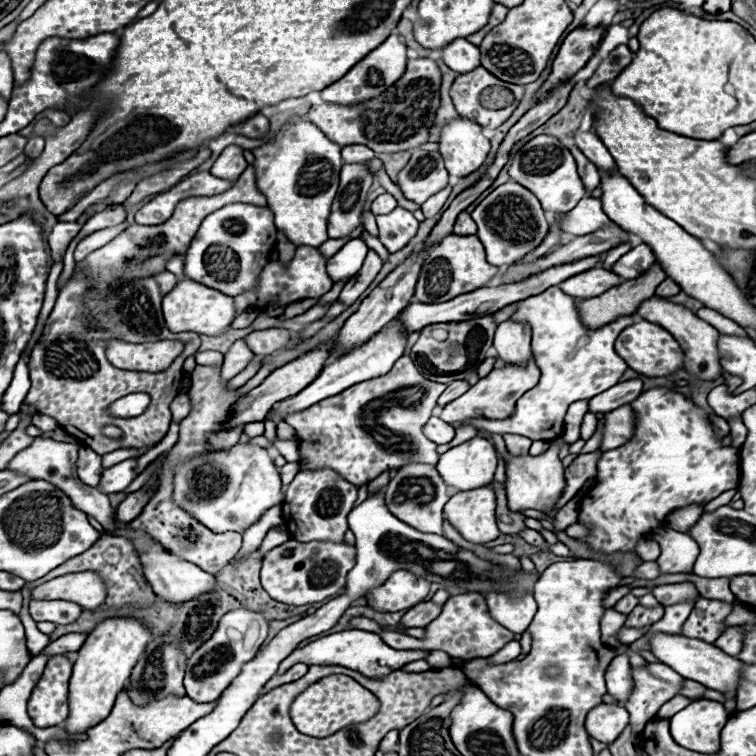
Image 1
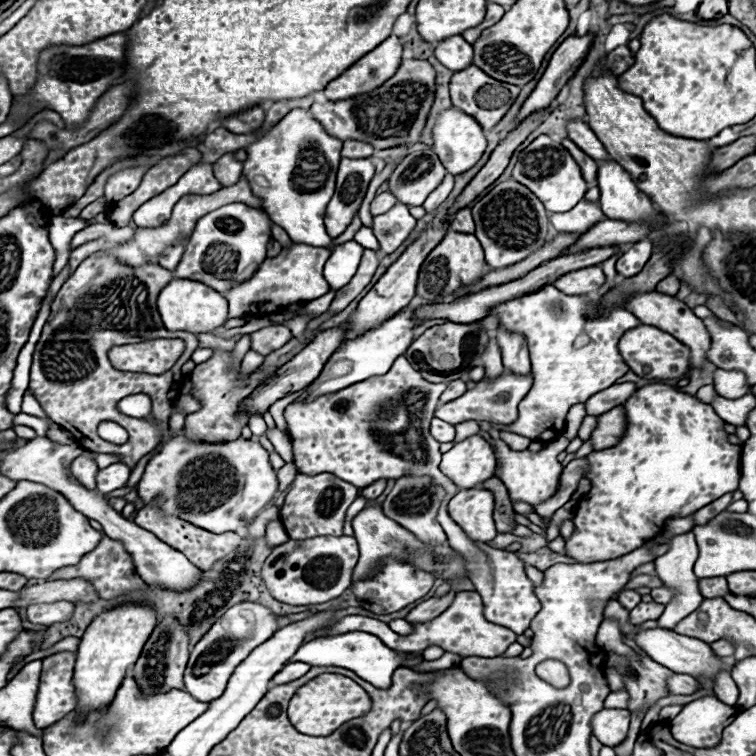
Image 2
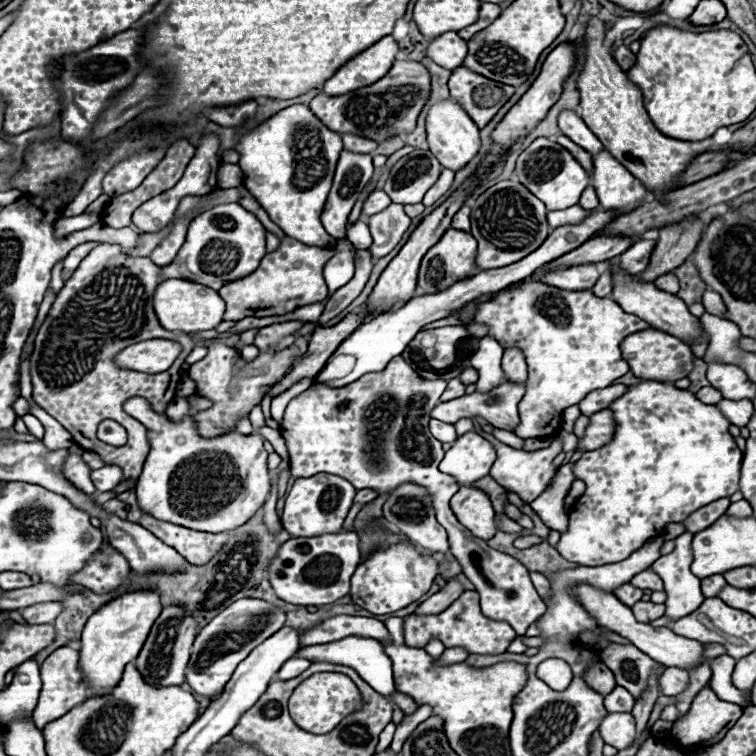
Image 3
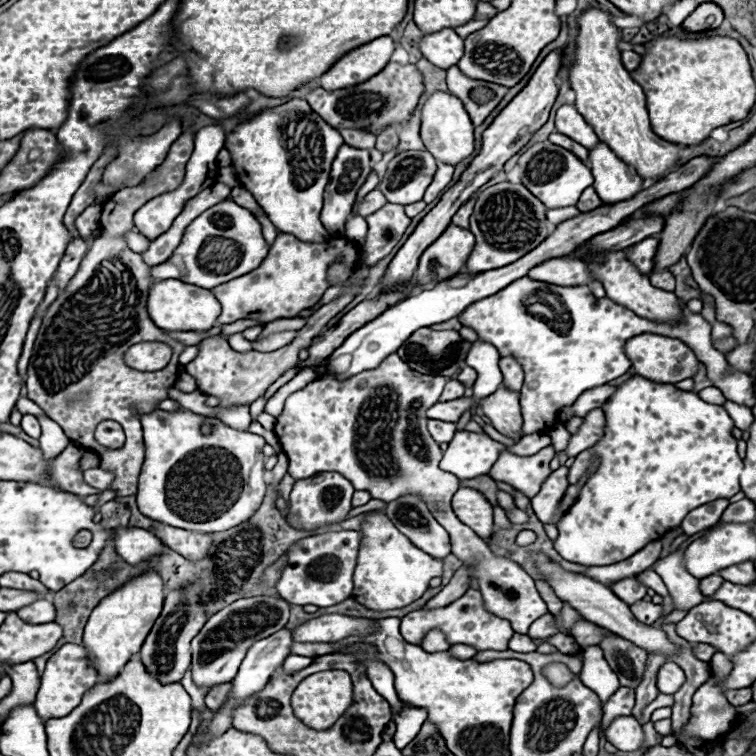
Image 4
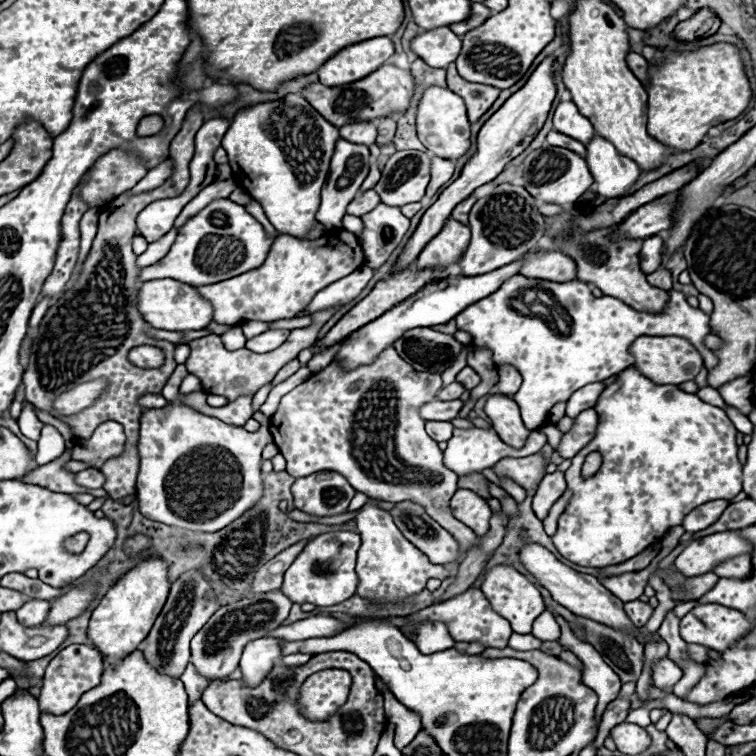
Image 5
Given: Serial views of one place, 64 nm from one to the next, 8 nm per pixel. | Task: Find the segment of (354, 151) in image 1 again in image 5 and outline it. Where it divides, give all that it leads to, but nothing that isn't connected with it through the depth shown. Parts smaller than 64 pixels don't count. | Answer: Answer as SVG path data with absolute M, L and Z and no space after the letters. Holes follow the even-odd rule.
M360 122L360 124L346 124L340 128L340 136L354 144L374 144L376 142L376 124L374 122Z

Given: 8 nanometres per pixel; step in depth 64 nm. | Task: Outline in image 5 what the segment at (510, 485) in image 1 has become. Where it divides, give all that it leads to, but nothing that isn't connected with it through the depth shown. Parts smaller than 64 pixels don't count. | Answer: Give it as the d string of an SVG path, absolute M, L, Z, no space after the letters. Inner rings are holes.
M532 454L526 458L502 458L494 466L494 472L498 476L512 478L522 488L530 490L530 488L536 488L542 476L546 474L546 460L540 454Z

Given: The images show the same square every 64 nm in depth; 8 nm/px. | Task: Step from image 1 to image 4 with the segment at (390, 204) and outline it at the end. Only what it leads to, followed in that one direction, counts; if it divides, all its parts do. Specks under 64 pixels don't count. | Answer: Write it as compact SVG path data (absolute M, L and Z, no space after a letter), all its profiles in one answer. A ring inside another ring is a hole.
M372 190L372 192L366 194L364 200L358 204L358 216L368 216L368 214L380 210L384 204L386 204L384 194L378 192L378 190Z

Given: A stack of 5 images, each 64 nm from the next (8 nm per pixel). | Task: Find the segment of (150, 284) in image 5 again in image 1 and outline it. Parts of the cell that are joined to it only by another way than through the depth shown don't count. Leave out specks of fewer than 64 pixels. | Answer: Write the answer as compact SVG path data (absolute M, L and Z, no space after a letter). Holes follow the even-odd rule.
M194 280L176 282L176 286L162 298L162 312L170 332L196 332L206 336L218 336L226 332L226 328L236 318L234 302L230 296L220 294L218 290L212 290Z

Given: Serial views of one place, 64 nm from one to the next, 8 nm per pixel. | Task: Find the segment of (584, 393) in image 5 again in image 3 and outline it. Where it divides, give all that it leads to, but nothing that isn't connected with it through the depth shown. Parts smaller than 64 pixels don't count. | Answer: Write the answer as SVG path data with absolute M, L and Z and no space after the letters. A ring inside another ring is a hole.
M612 384L604 390L596 390L596 392L590 392L578 406L580 406L580 412L584 416L592 416L594 412L600 412L604 408L608 408L612 404L612 400L616 400L618 396L622 396L626 392L628 386L624 384Z

